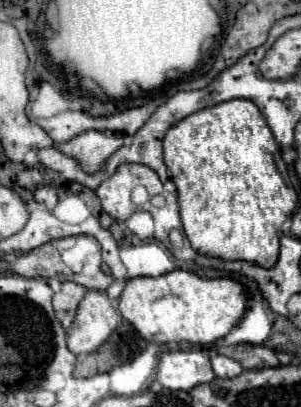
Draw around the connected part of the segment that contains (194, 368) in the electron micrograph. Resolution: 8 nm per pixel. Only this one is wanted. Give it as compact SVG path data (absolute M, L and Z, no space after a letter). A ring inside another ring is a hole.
M193 349L193 351L165 351L159 357L157 381L165 389L183 389L189 391L195 385L213 381L213 369L209 363L209 355Z

